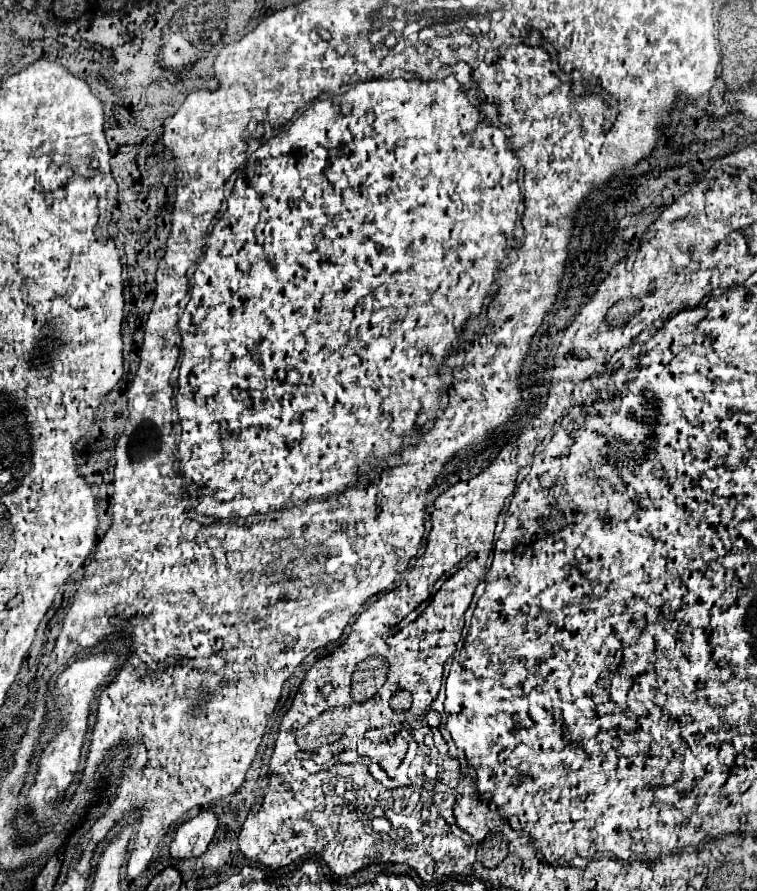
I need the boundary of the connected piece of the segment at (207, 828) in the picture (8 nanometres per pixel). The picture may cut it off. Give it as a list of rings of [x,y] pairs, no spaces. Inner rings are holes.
[[[202,810],[192,820],[184,822],[176,838],[170,844],[170,856],[174,858],[190,858],[190,856],[202,856],[218,828],[218,816],[212,810]]]

